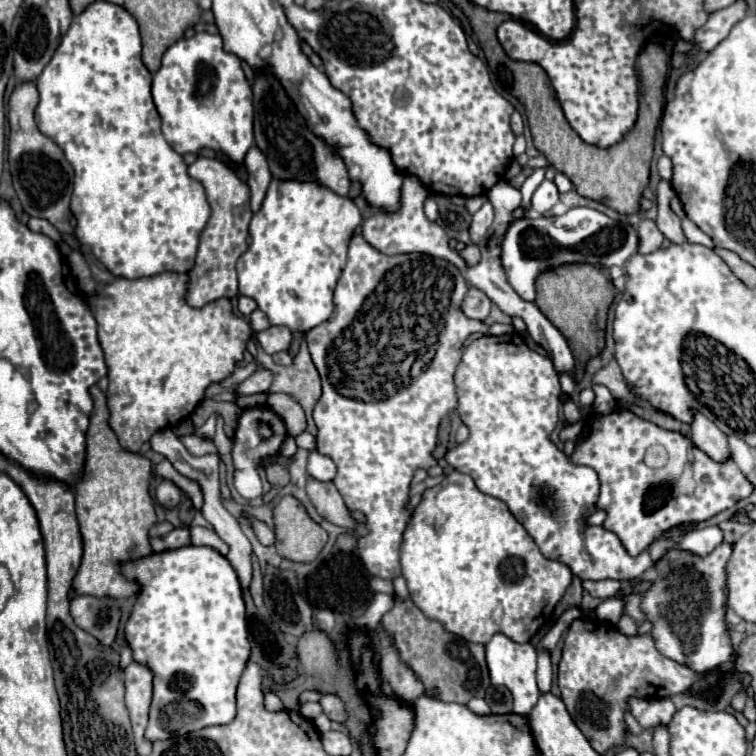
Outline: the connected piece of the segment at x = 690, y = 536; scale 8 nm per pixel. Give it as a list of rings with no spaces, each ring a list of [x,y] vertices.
[[[708,526],[708,528],[688,532],[684,540],[678,544],[678,548],[704,558],[720,544],[722,544],[722,530],[718,526]]]

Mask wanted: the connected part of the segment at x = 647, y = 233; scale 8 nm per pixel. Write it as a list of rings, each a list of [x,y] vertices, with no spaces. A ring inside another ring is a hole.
[[[642,220],[640,222],[638,238],[640,238],[640,244],[638,244],[640,254],[650,254],[650,252],[658,250],[662,240],[664,240],[664,236],[660,234],[660,230],[656,228],[656,224],[652,220]]]

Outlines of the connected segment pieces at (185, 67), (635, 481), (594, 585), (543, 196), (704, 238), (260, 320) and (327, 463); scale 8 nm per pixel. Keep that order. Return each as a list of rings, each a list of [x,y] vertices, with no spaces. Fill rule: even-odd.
[[[198,32],[192,38],[182,38],[176,44],[172,44],[162,58],[160,70],[154,74],[152,98],[162,118],[164,138],[178,154],[198,154],[202,148],[212,148],[216,152],[224,152],[234,162],[242,162],[244,154],[254,144],[252,88],[246,80],[240,60],[234,54],[222,50],[220,34]]]
[[[614,410],[608,416],[596,414],[588,424],[588,434],[576,444],[576,450],[570,460],[574,464],[590,466],[598,472],[602,488],[596,506],[606,510],[608,514],[602,526],[606,530],[612,530],[622,540],[630,556],[638,556],[640,552],[648,550],[648,546],[656,538],[662,538],[668,530],[688,528],[692,524],[704,522],[752,494],[752,484],[734,464],[734,460],[728,460],[724,464],[712,462],[712,458],[708,458],[708,454],[704,454],[690,438],[682,436],[680,432],[664,430],[652,422],[646,422],[628,410]],[[648,448],[662,450],[664,458],[652,464],[646,456]]]
[[[604,580],[604,582],[584,582],[584,590],[594,598],[612,598],[620,590],[620,582]]]
[[[544,180],[534,192],[530,208],[538,214],[548,214],[552,210],[552,206],[558,202],[558,196],[560,196],[560,192],[558,192],[556,184],[550,180]]]
[[[684,218],[684,220],[682,220],[682,230],[684,230],[684,234],[686,234],[686,238],[688,238],[690,244],[702,244],[702,246],[714,248],[712,238],[710,238],[708,234],[704,234],[704,232],[702,232],[702,230],[692,222],[692,220]]]
[[[254,310],[250,314],[250,322],[252,322],[254,330],[266,330],[266,328],[270,328],[270,322],[268,322],[268,318],[266,318],[266,314],[262,310]]]
[[[314,450],[308,458],[308,474],[320,482],[332,482],[336,476],[336,466],[328,456],[322,456]]]

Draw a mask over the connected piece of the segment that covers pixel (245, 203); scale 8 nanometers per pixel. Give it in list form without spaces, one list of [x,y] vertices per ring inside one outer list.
[[[198,158],[192,166],[188,166],[188,174],[202,182],[212,208],[212,216],[200,238],[196,266],[190,270],[188,304],[194,308],[202,308],[212,300],[224,296],[234,298],[238,294],[236,262],[248,250],[248,224],[252,218],[250,188],[236,176],[236,172],[228,164],[214,158]]]

